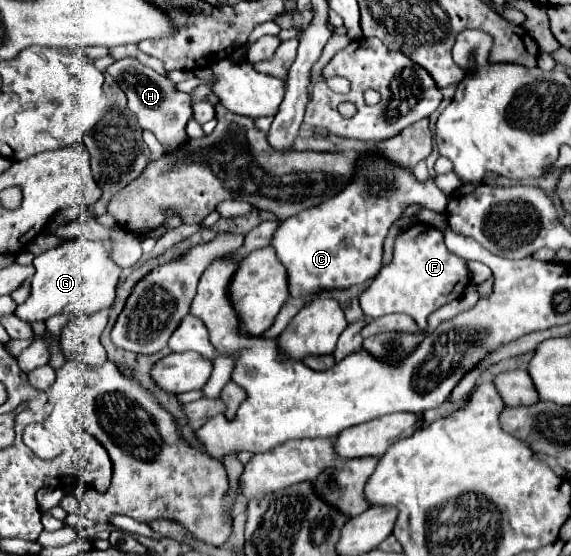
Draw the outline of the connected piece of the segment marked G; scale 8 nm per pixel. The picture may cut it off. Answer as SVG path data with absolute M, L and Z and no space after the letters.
M74 237L34 257L32 265L36 267L36 273L32 277L30 297L16 307L16 315L26 323L34 323L46 321L48 317L58 313L76 317L78 313L96 313L112 305L116 297L116 283L122 275L122 269L112 261L112 249L114 243L110 239L88 241L82 237Z

